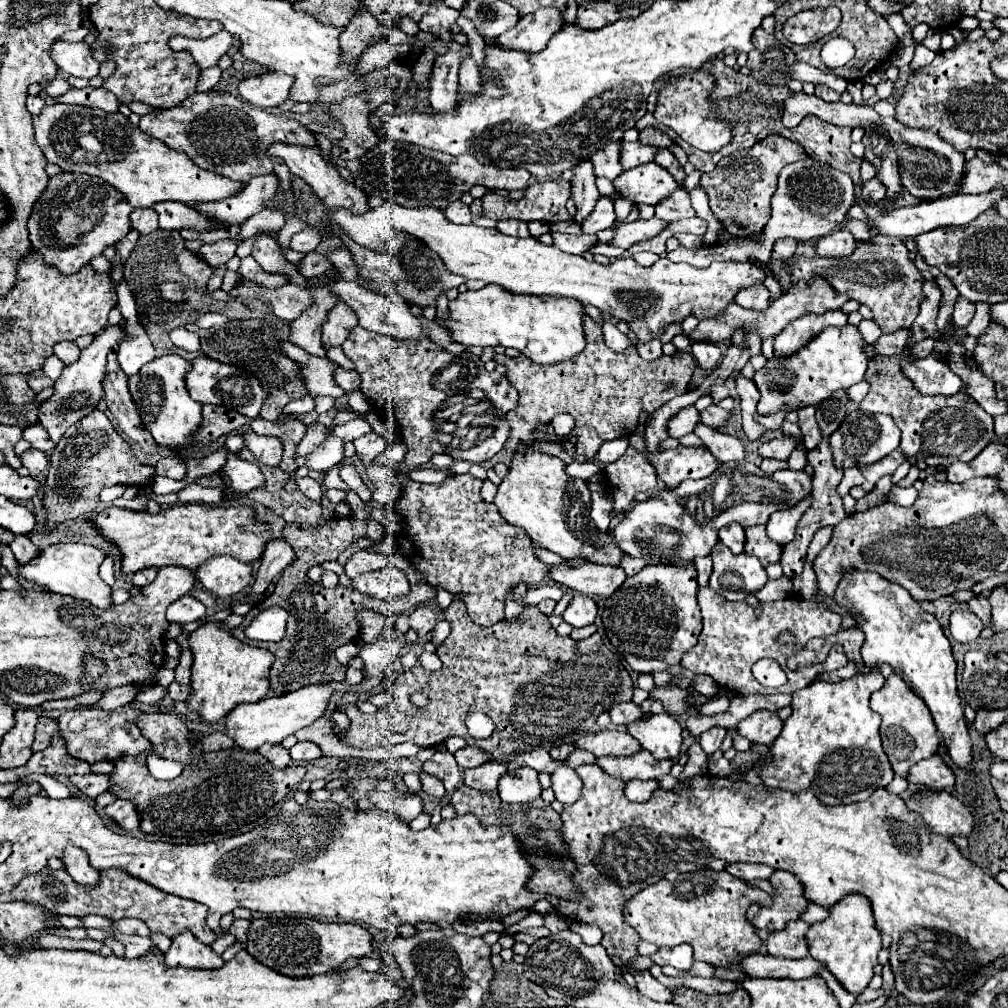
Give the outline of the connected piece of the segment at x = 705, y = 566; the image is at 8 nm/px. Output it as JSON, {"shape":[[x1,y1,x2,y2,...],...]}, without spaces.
{"shape":[[705,556,705,558,699,558,697,562,693,562,695,568,697,568,697,582,699,586,707,586,709,584,709,576,711,576,711,558]]}

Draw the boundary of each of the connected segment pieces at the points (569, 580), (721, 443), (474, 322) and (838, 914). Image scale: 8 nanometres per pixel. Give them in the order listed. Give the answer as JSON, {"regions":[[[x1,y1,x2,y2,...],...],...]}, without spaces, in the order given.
{"regions":[[[567,564,553,566,553,580,565,584,567,588,581,592,585,596,611,596,623,582,627,574,621,566,591,564,569,568]],[[699,422,695,426,695,434,703,440,703,444,709,448,709,452,719,462,741,462,743,460,743,442,735,436,725,436,723,432,705,426]],[[487,284,481,290,467,290,459,294,455,302,449,302,451,318,445,326,453,332,453,340,471,346,511,346,539,364,559,364,587,346,583,318,585,306,565,298,541,298,541,296,513,296,497,284]],[[849,894,833,908,823,922,811,924,807,932,809,954,823,964,827,970,853,994,861,994,873,978,873,968,881,952,881,932,875,926,873,906,863,894]]]}

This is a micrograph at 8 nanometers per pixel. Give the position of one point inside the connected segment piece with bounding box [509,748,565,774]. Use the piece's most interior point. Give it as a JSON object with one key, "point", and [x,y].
{"point":[540,759]}

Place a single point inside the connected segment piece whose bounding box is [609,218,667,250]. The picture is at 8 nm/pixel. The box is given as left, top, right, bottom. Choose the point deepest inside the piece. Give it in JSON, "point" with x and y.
{"point":[626,235]}

